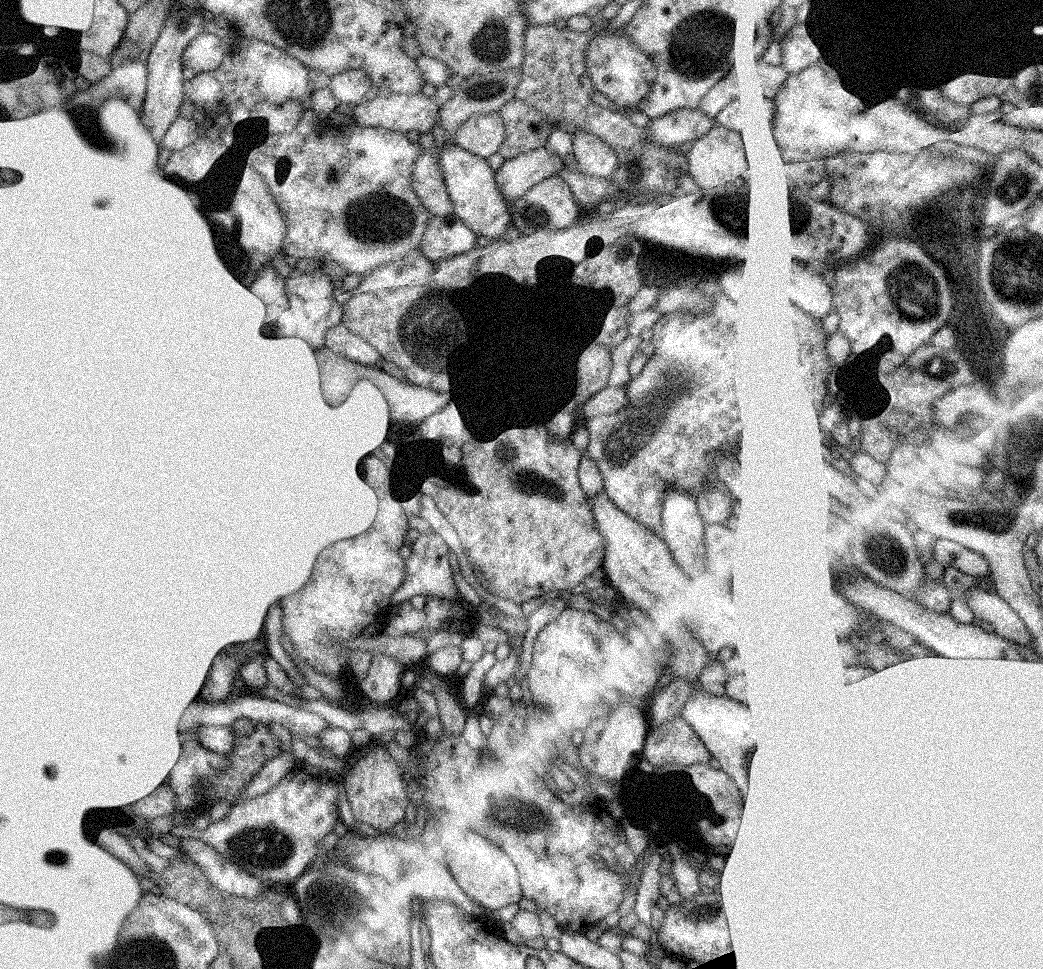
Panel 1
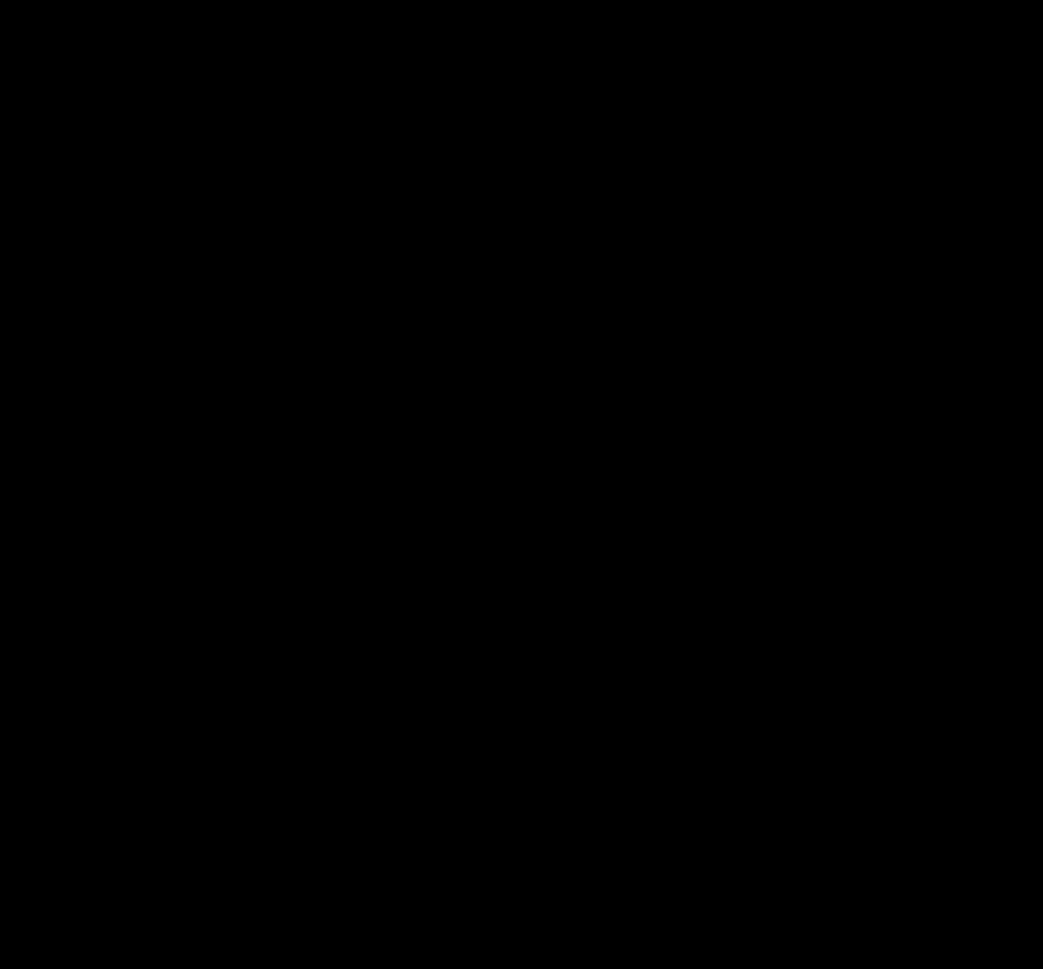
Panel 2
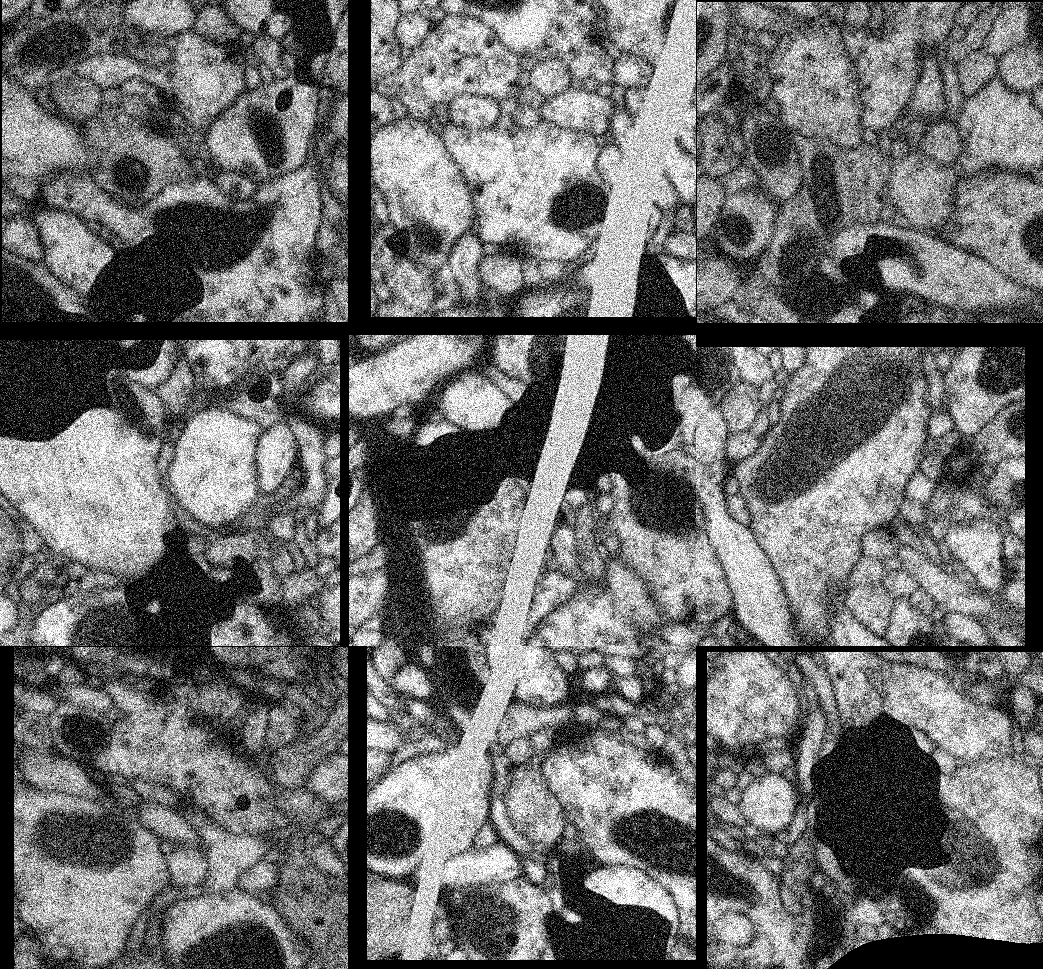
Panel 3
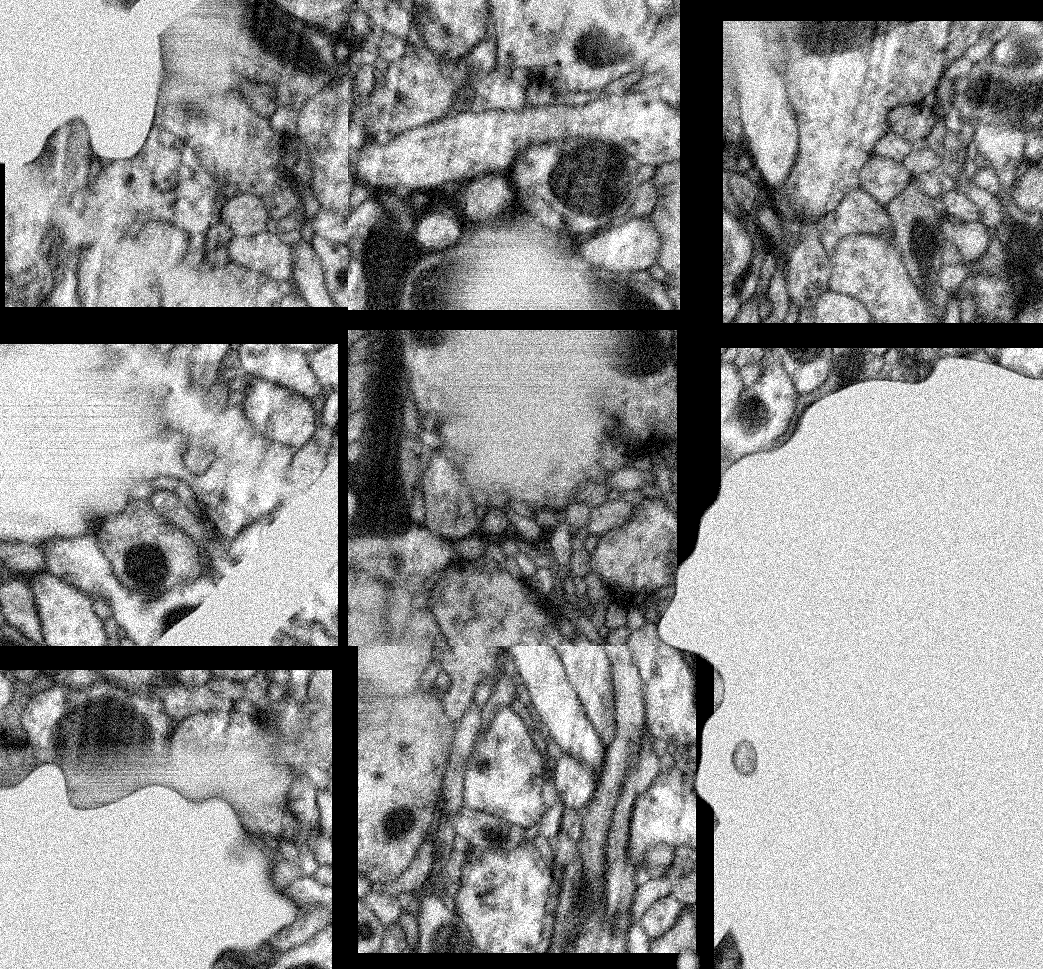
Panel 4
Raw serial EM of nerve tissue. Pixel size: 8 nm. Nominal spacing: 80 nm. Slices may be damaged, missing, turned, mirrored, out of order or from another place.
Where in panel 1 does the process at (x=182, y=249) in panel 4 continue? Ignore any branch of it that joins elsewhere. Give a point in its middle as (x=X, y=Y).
(x=277, y=119)

